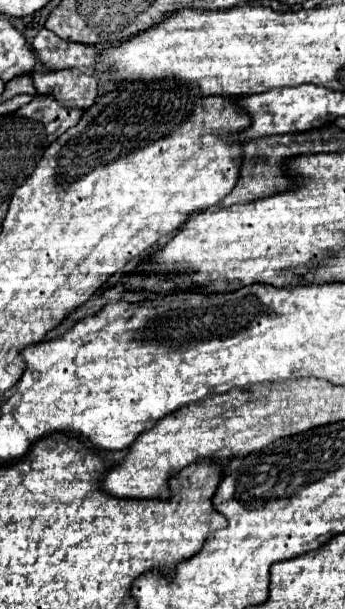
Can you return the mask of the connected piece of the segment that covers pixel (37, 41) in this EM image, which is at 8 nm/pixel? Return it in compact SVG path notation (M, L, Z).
M48 29L38 31L32 39L32 49L38 61L52 71L66 67L94 67L94 53L98 51L94 45L64 41Z

